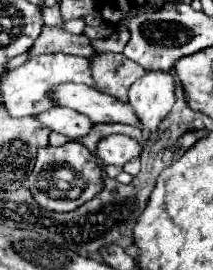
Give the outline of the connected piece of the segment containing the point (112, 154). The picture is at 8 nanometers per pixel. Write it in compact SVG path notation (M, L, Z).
M107 135L97 143L97 157L103 165L123 167L129 159L141 155L141 145L127 135Z

